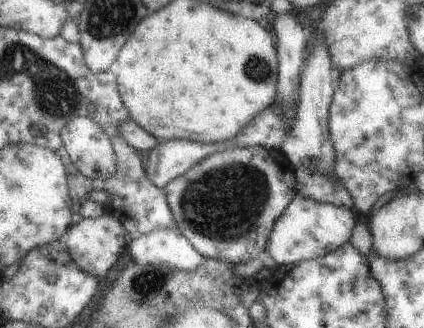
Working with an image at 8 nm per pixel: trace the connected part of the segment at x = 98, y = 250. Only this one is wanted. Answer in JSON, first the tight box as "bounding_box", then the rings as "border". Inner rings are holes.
{"bounding_box":[60,211,124,279],"border":[[[104,211],[97,217],[81,218],[74,226],[69,226],[60,239],[65,244],[72,262],[82,272],[102,279],[118,260],[120,252],[124,250],[124,234],[119,217],[116,218],[115,214]]]}

